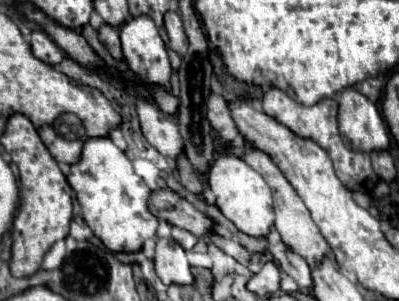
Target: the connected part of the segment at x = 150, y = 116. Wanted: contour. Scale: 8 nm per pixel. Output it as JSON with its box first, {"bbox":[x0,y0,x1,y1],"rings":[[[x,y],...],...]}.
{"bbox":[135,98,183,158],"rings":[[[139,98],[135,104],[137,104],[137,116],[143,136],[149,140],[149,144],[153,144],[153,148],[157,148],[163,156],[177,158],[183,150],[183,144],[173,118],[159,112],[155,104],[143,98]]]}

